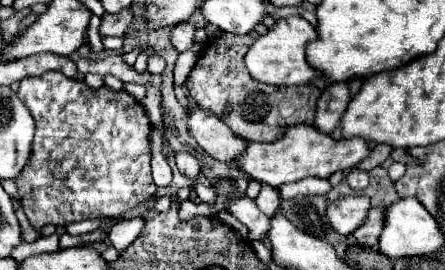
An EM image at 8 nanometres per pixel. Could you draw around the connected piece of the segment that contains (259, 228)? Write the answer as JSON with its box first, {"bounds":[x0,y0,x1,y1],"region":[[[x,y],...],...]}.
{"bounds":[228,194,270,242],"region":[[[246,194],[236,198],[234,202],[230,202],[228,212],[234,214],[246,228],[248,228],[248,240],[256,242],[256,240],[266,240],[268,238],[268,230],[270,230],[270,218],[266,214],[262,214],[254,200],[250,200]]]}

